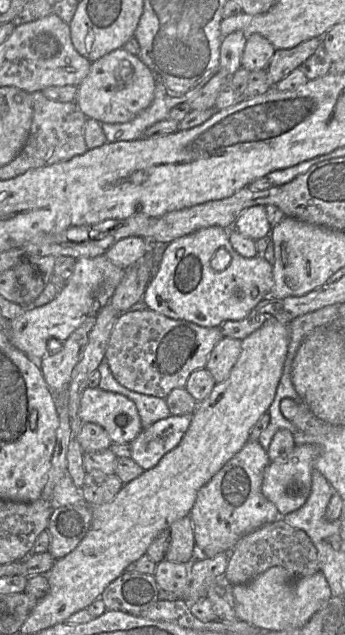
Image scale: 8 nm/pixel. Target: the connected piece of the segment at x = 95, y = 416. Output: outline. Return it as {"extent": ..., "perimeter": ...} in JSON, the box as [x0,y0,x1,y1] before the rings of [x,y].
{"extent":[79,389,143,444],"perimeter":[[[84,389],[79,417],[84,423],[100,425],[112,443],[129,444],[143,430],[135,403],[129,398],[100,389]]]}

